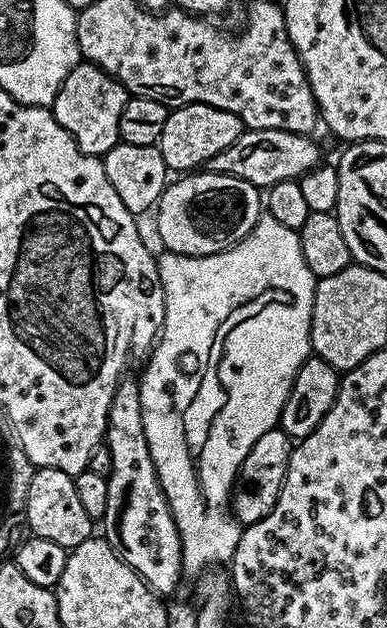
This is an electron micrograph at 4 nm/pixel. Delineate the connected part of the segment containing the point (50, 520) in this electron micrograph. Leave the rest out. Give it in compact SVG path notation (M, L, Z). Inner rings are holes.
M59 468L34 469L24 509L28 529L38 538L59 544L66 552L74 550L79 544L83 544L83 540L92 538L95 534L95 519L87 516L87 511L75 492L73 480L74 475L59 472Z

